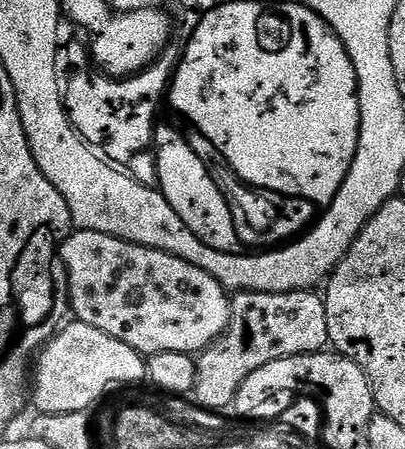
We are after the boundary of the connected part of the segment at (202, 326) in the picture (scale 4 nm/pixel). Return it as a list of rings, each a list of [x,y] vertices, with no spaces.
[[[77,229],[61,244],[59,254],[69,275],[69,303],[76,320],[127,343],[135,352],[146,358],[163,351],[179,351],[190,355],[200,354],[219,335],[225,333],[229,325],[230,294],[207,271],[179,259],[167,251],[143,247],[119,239],[115,235],[103,235],[99,231]]]

